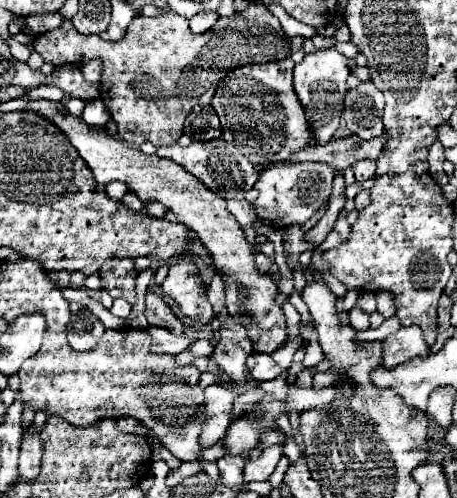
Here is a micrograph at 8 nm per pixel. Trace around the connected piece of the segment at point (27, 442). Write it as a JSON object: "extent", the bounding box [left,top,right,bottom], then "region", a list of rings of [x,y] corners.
{"extent":[19,434,41,480],"region":[[[25,434],[19,454],[19,476],[23,480],[35,480],[41,468],[41,440],[39,434]]]}

